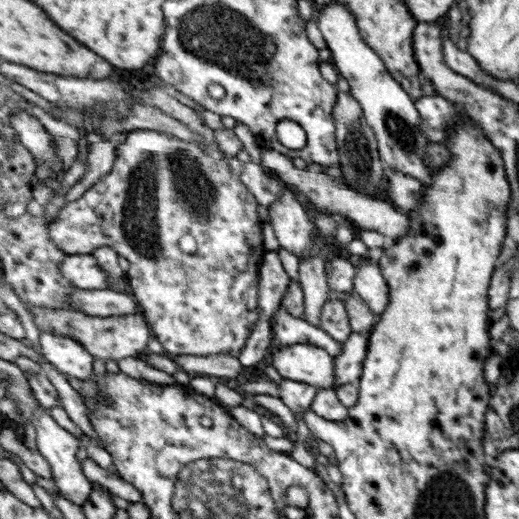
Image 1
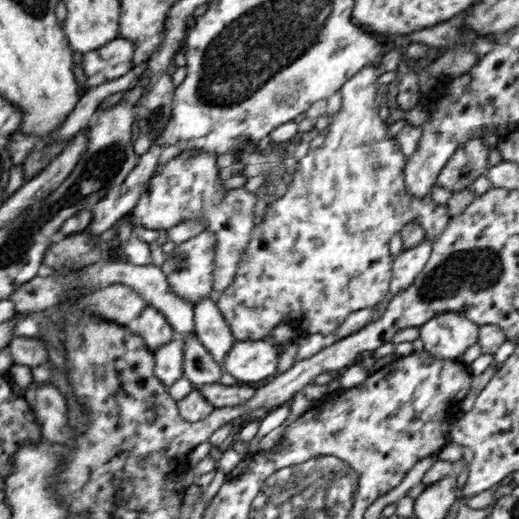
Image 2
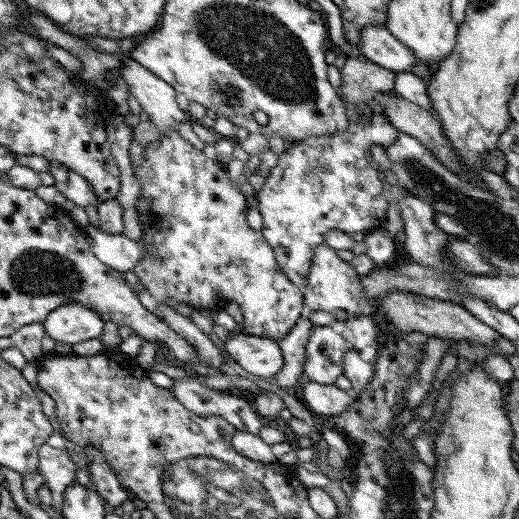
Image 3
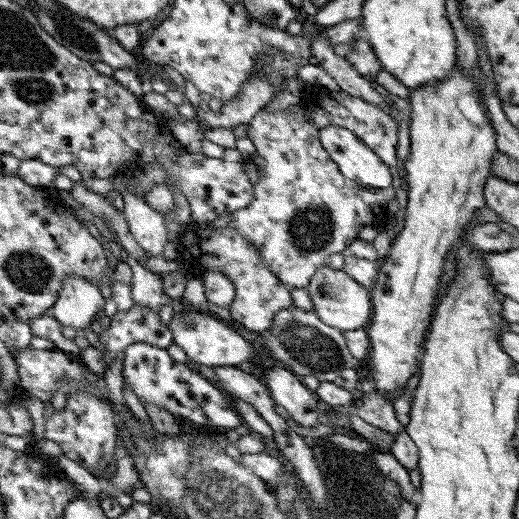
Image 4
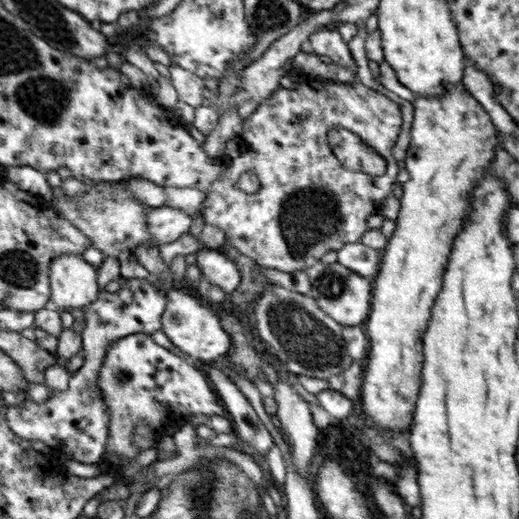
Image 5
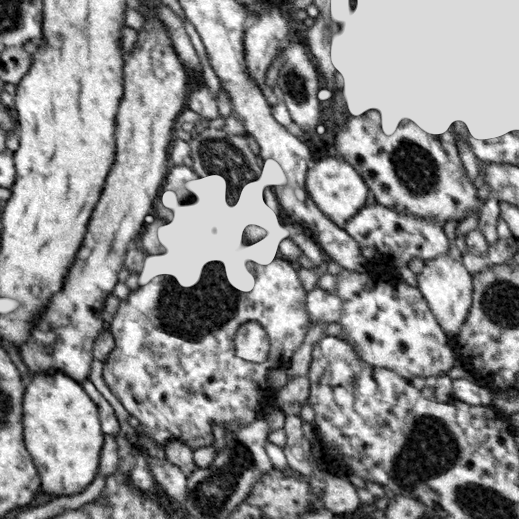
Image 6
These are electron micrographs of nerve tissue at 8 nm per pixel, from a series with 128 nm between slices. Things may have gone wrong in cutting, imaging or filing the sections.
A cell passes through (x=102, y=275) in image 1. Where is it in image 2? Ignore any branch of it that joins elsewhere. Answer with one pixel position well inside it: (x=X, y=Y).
(x=405, y=268)

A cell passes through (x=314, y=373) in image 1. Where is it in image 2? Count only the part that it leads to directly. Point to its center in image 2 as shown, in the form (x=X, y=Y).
(x=254, y=361)

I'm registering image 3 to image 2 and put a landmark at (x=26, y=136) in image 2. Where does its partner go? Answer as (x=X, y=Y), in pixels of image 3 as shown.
(x=492, y=131)

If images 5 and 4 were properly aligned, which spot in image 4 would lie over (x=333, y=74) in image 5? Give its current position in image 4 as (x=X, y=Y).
(x=321, y=76)

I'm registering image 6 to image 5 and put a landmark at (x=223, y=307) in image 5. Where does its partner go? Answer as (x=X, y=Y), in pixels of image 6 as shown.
(x=296, y=210)

